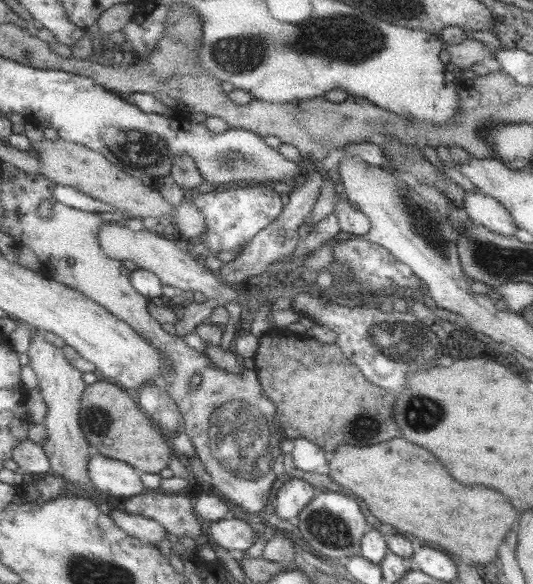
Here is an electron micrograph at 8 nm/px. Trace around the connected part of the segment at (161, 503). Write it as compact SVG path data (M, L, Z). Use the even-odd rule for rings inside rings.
M146 493L138 495L133 498L122 499L124 509L129 512L145 515L159 521L172 534L182 538L184 536L193 537L198 541L204 540L204 525L202 525L203 518L199 515L192 503L190 497L186 495L177 495L176 493Z

